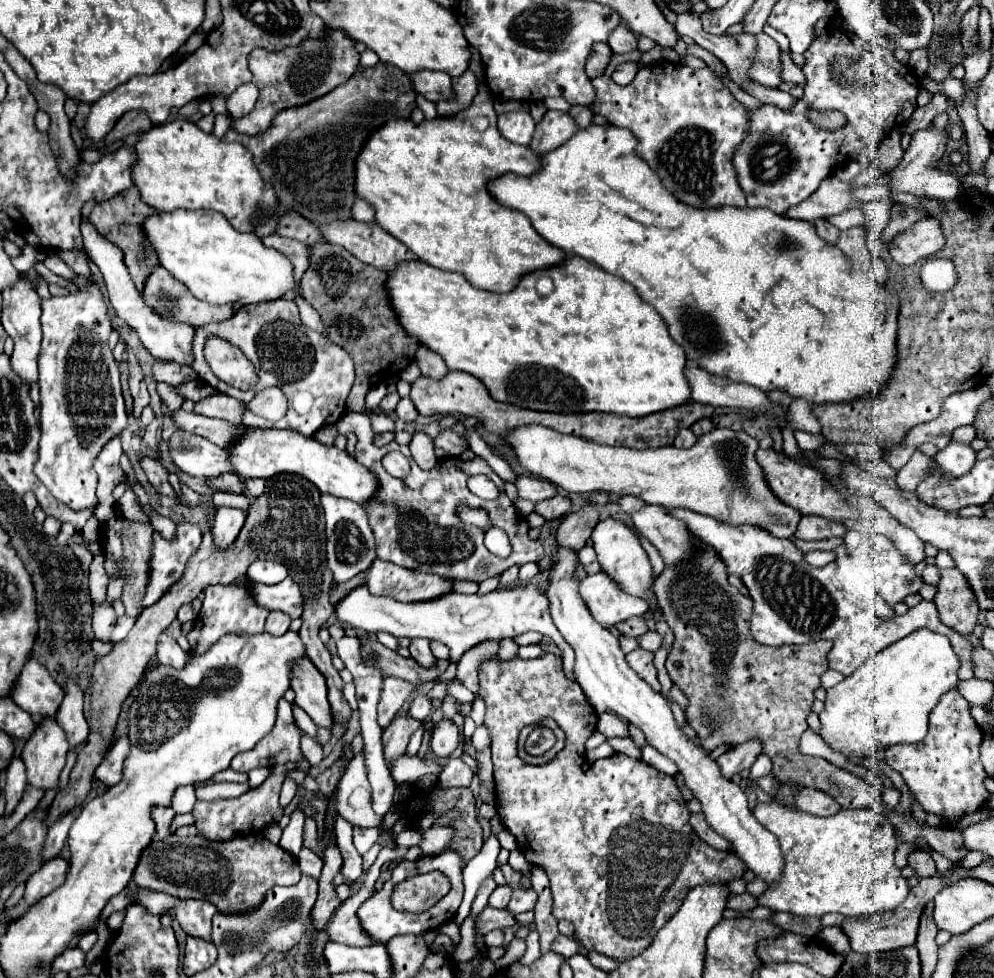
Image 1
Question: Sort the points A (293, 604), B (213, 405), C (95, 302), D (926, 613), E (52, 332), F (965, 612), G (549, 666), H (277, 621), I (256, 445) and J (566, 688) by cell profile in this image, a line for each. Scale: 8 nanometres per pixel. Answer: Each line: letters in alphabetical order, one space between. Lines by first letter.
A
B
C E
D
F
G J
H
I

